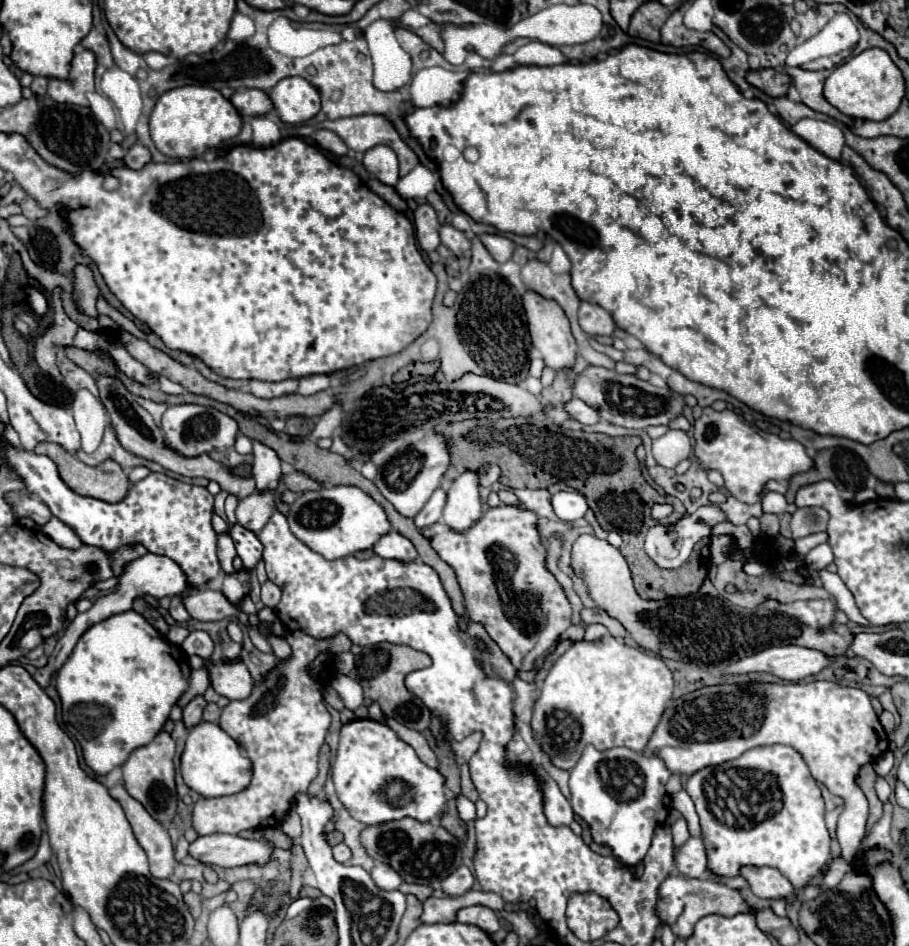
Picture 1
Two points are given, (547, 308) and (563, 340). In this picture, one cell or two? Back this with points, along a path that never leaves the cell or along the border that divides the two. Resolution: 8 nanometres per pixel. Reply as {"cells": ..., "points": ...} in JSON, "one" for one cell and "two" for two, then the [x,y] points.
{"cells":"one","points":[[552,324]]}

